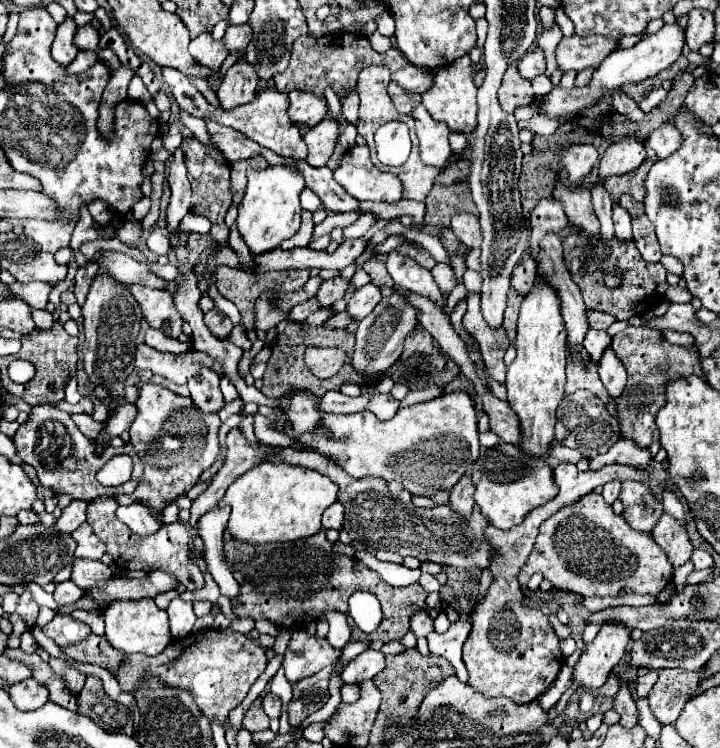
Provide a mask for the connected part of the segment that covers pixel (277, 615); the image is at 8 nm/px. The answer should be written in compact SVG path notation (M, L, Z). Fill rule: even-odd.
M323 528L315 536L295 540L291 544L253 546L239 540L229 540L225 542L225 560L241 586L239 600L231 600L233 612L243 618L269 620L281 630L303 630L311 622L325 620L325 612L329 610L347 614L347 600L357 590L369 590L379 598L383 620L375 632L365 634L349 618L349 626L353 630L351 642L401 640L403 634L409 630L411 616L419 610L427 610L427 590L423 590L419 582L407 588L393 588L385 584L371 568L361 564L357 558L337 554L333 550L333 542L327 540Z

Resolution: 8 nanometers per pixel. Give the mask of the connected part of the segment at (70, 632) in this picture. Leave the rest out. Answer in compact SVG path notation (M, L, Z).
M55 616L41 630L55 642L57 638L87 638L91 634L91 628L87 624L73 620L71 616Z

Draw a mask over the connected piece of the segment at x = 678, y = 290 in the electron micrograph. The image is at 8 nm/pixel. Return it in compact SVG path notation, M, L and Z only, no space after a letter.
M669 286L665 292L665 300L669 300L669 302L691 302L693 294L681 286Z

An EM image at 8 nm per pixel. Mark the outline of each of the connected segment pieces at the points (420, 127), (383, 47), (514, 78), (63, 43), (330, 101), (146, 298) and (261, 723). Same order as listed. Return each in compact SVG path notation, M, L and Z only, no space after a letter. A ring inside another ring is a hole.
M421 104L413 108L411 116L415 118L419 150L421 150L419 156L421 156L423 164L435 166L435 168L445 168L447 160L451 156L447 124L433 120L431 114Z
M375 32L375 34L371 34L369 36L369 42L371 42L371 46L373 46L373 50L377 50L379 53L387 52L391 45L391 38L386 36L381 36L379 32Z
M515 66L507 68L507 72L503 76L503 84L499 88L499 104L501 104L501 108L505 112L513 114L515 108L533 104L533 100L535 100L535 92L531 88L531 82L521 78Z
M67 18L65 22L59 24L57 28L57 36L53 40L53 48L51 48L51 56L59 62L59 64L71 64L79 52L79 48L75 46L73 38L77 32L77 24L73 18Z
M331 90L325 92L325 98L327 98L327 106L329 106L331 116L339 118L339 116L341 116L341 98L335 96L335 92L331 92Z
M129 284L127 288L133 294L133 298L139 302L143 310L143 318L151 324L151 328L161 328L161 324L169 320L171 328L167 328L165 334L171 338L179 338L179 334L183 332L181 330L183 318L177 314L173 306L173 296L167 290L155 290L141 284Z
M257 698L257 700L253 702L253 706L249 708L249 712L245 714L245 718L243 718L243 728L247 728L249 732L267 730L267 728L269 728L269 716L263 712L261 698Z

